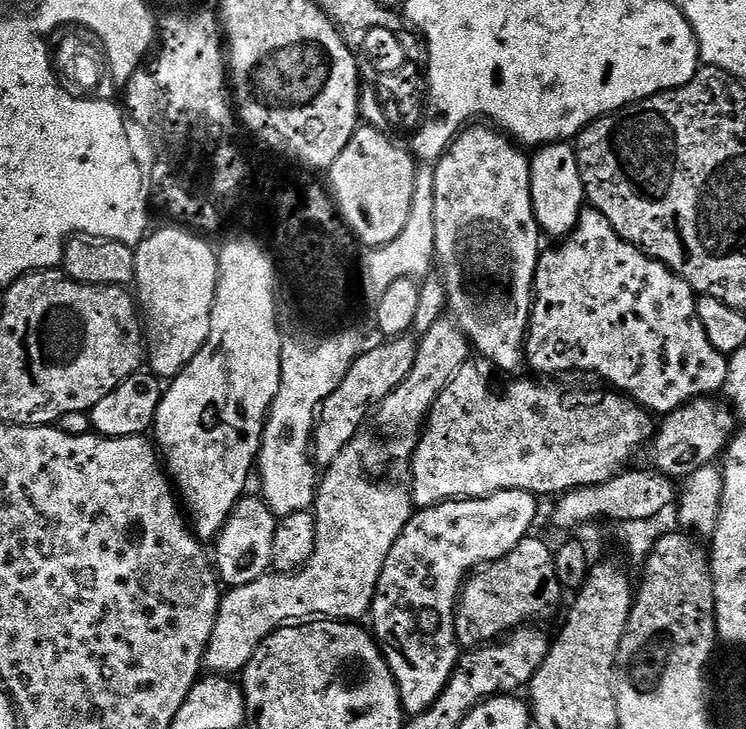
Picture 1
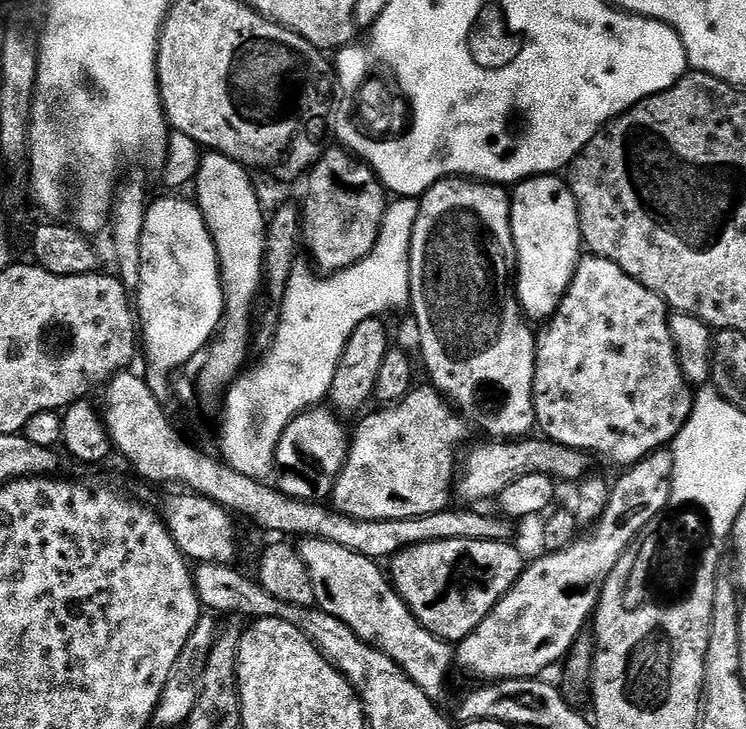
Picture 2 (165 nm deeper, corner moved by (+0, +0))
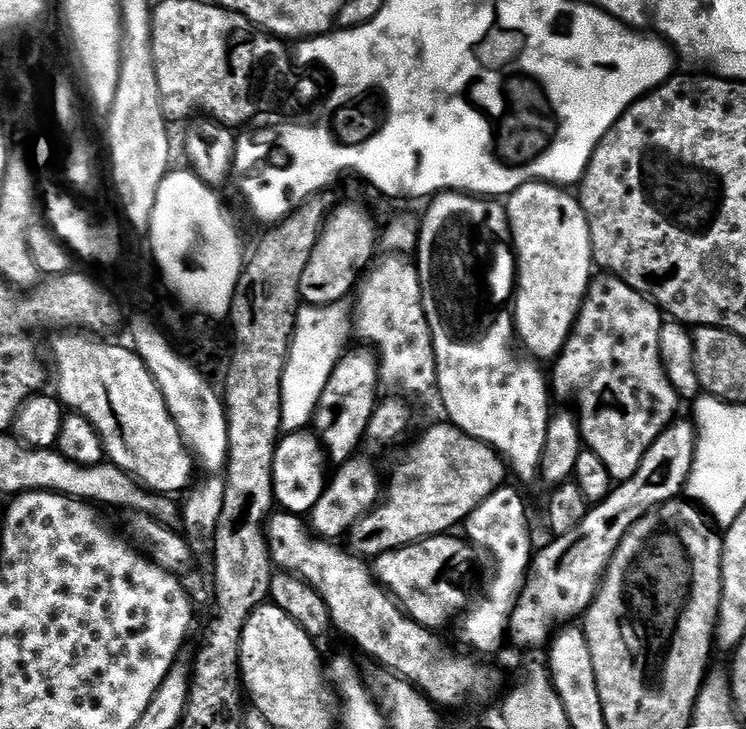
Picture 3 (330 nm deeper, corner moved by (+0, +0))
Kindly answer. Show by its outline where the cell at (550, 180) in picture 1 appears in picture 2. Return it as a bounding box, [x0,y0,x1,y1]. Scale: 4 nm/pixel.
[510,174,582,322]

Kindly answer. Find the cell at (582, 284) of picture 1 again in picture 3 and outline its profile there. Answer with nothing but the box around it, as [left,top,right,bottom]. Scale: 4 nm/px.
[550,276,678,478]

